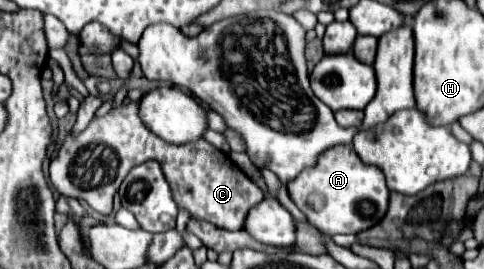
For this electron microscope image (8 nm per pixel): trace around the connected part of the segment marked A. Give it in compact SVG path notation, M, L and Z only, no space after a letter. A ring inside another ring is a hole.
M336 145L326 149L314 167L306 167L294 181L286 183L290 199L306 215L312 225L318 225L326 235L360 233L386 215L388 187L378 167L360 161L352 145Z

